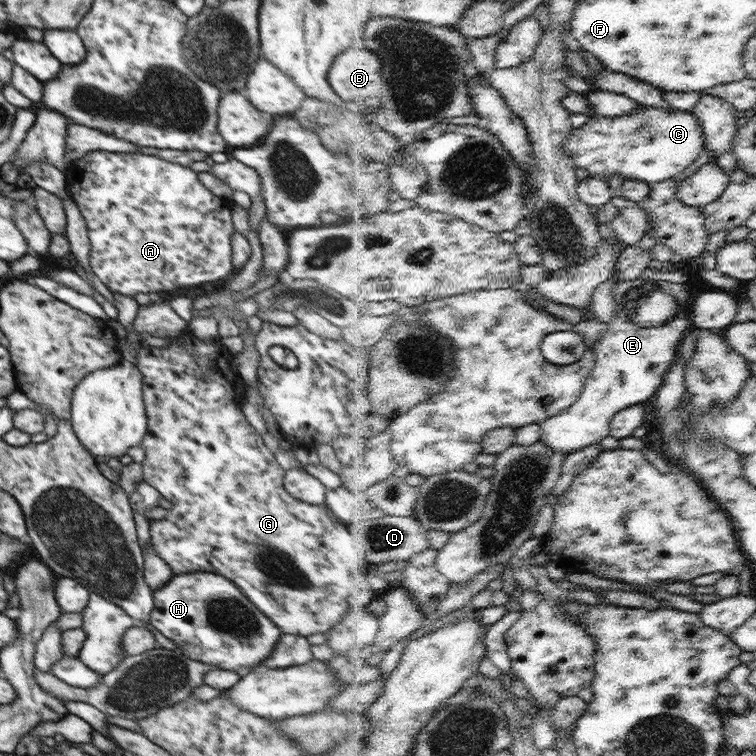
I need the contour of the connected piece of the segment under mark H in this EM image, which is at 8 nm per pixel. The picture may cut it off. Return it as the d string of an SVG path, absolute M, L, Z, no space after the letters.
M202 571L173 574L162 587L153 591L153 600L150 623L176 644L179 653L241 675L258 670L283 634L234 582L218 574Z

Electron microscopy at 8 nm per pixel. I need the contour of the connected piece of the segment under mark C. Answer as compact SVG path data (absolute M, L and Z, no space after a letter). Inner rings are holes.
M647 105L624 116L592 116L584 128L575 128L566 142L568 155L572 155L577 167L587 169L589 175L610 178L622 174L625 180L642 179L653 185L680 175L706 148L704 127L692 111L666 112Z

